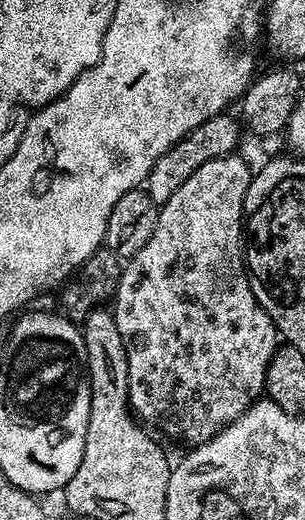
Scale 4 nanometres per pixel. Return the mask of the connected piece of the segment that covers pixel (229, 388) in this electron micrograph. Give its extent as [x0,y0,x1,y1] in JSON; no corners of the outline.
[112,156,280,447]

